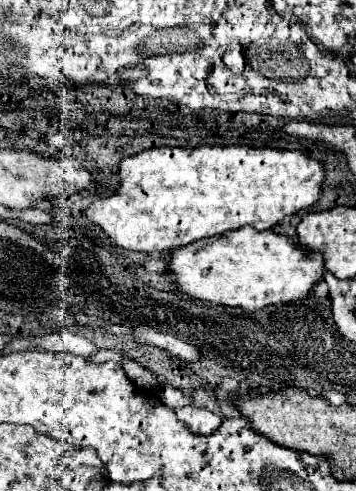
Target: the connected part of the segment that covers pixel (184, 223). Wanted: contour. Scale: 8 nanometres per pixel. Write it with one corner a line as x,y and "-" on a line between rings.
152,147
142,153
120,159
118,189
106,199
94,201
82,215
100,225
110,241
128,251
164,253
174,247
214,237
226,231
252,225
256,231
272,229
286,215
312,207
320,197
324,181
322,165
300,151
286,149
250,149
250,147

